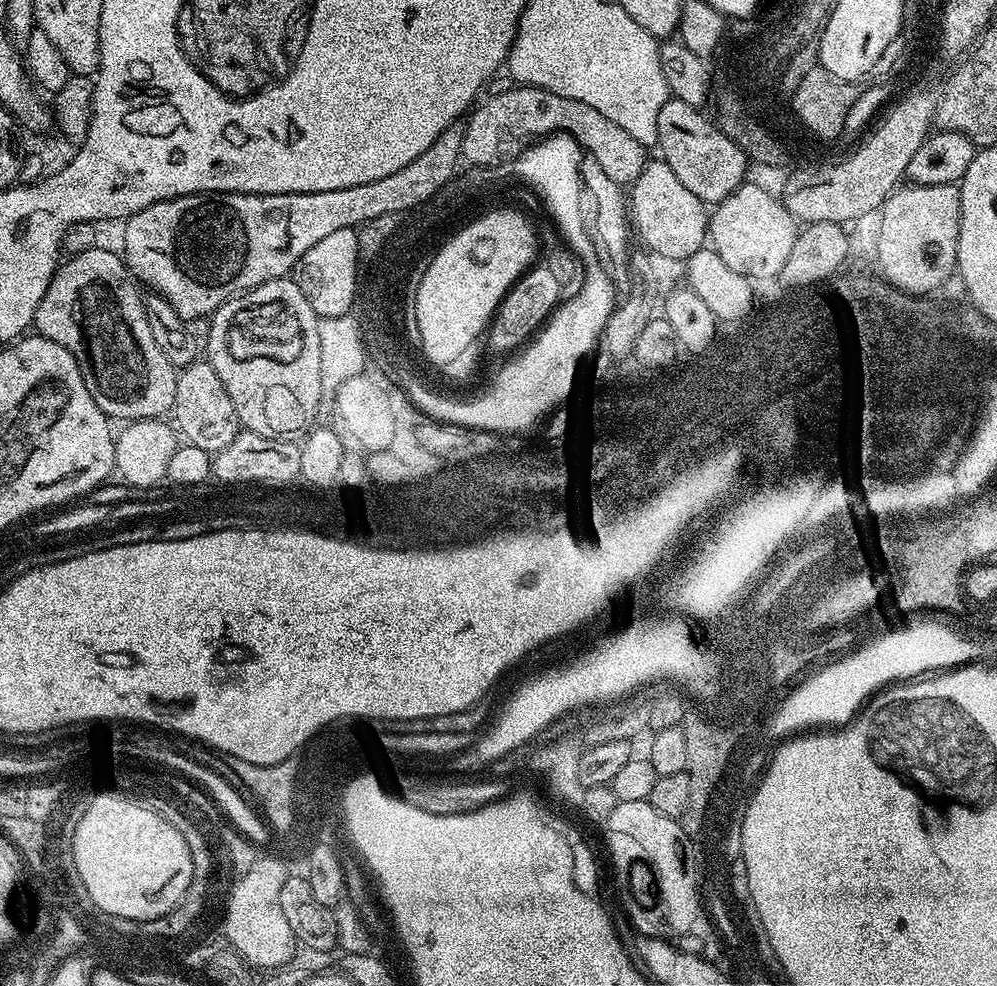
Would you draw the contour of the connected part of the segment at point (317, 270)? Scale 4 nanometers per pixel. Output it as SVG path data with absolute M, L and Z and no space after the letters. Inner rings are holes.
M354 228L334 230L334 234L322 238L322 242L310 246L310 250L306 250L306 254L302 254L302 258L296 264L296 285L300 287L302 294L306 294L306 302L310 302L317 317L349 315L357 303L356 262L361 259L357 233L357 229Z

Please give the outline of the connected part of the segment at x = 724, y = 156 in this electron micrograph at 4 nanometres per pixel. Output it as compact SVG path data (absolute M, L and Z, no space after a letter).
M675 98L662 106L658 115L657 145L659 155L674 170L674 178L705 205L715 206L734 194L745 183L750 169L745 152L729 138L715 119L707 120L703 111Z

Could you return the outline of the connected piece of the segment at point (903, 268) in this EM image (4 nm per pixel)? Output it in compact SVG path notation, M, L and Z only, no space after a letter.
M905 183L879 209L880 229L875 233L876 260L883 279L913 296L932 294L957 271L960 233L960 189L954 184Z

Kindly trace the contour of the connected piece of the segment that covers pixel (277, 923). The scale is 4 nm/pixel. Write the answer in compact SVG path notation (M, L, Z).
M275 859L272 864L259 864L254 866L254 871L248 872L248 880L240 880L240 888L236 888L236 896L232 896L232 916L228 916L228 932L232 932L232 940L240 944L240 948L252 955L252 960L257 960L266 970L280 970L298 949L296 935L286 923L282 914L282 882L286 879L283 863Z

